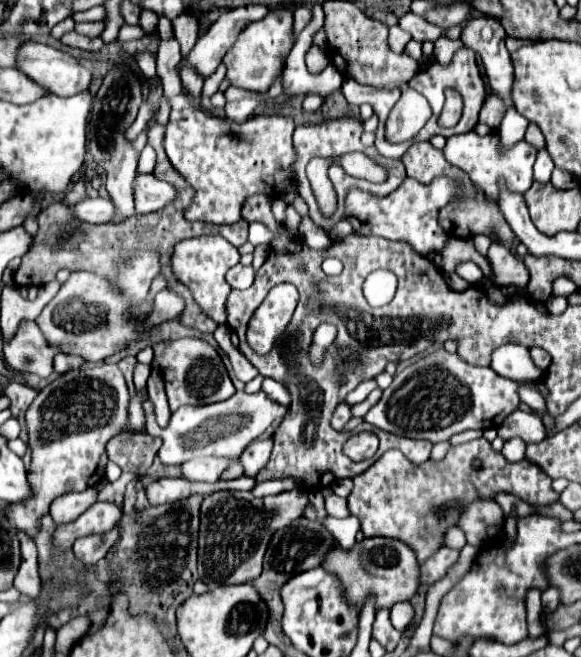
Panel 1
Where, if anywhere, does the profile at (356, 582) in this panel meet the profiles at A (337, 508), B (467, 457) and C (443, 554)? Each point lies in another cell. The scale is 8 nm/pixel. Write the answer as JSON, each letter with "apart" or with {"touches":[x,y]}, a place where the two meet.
{"A":"apart","B":{"touches":[399,540]},"C":{"touches":[418,573]}}

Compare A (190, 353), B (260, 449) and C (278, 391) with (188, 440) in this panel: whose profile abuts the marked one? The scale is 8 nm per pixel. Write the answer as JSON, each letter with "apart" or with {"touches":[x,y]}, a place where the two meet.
{"A":{"touches":[205,404]},"B":{"touches":[247,446]},"C":{"touches":[273,399]}}

